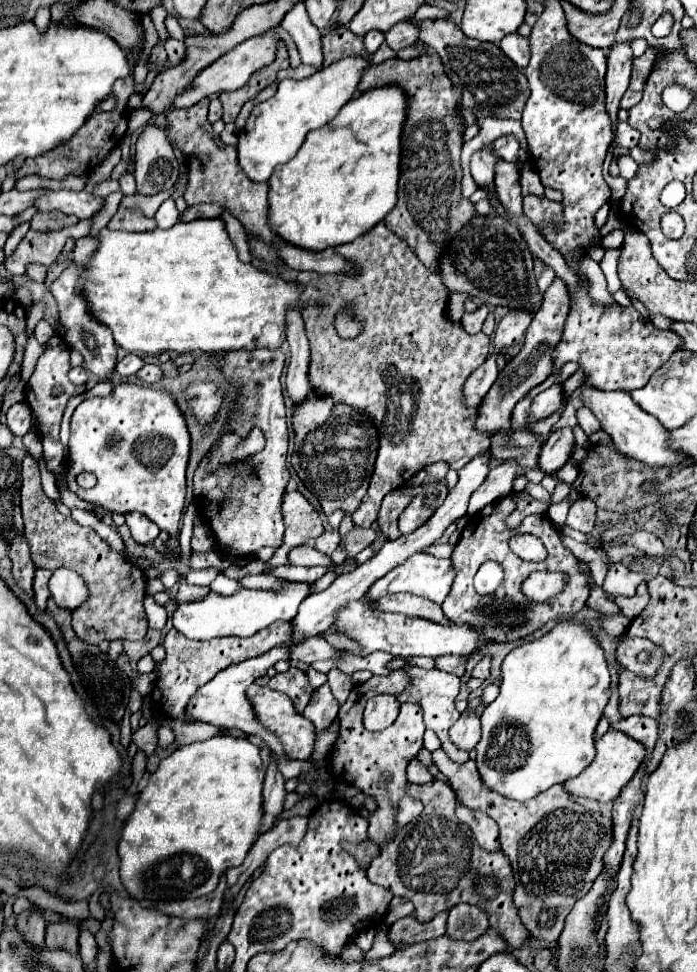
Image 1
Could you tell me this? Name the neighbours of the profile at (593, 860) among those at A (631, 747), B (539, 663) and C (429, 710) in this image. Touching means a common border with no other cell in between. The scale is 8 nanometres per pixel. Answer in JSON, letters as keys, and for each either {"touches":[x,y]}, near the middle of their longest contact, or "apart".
{"A":{"touches":[566,790]},"B":{"touches":[505,796]},"C":{"touches":[451,758]}}

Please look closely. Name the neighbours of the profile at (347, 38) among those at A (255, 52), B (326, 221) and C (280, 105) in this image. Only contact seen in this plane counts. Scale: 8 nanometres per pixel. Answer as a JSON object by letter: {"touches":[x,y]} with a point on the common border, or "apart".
{"A":"apart","B":"apart","C":{"touches":[345,58]}}

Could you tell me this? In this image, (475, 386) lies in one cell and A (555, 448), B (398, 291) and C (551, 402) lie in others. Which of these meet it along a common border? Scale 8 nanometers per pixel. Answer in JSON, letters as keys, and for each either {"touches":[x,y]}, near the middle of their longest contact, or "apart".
{"A":"apart","B":{"touches":[466,379]},"C":"apart"}

